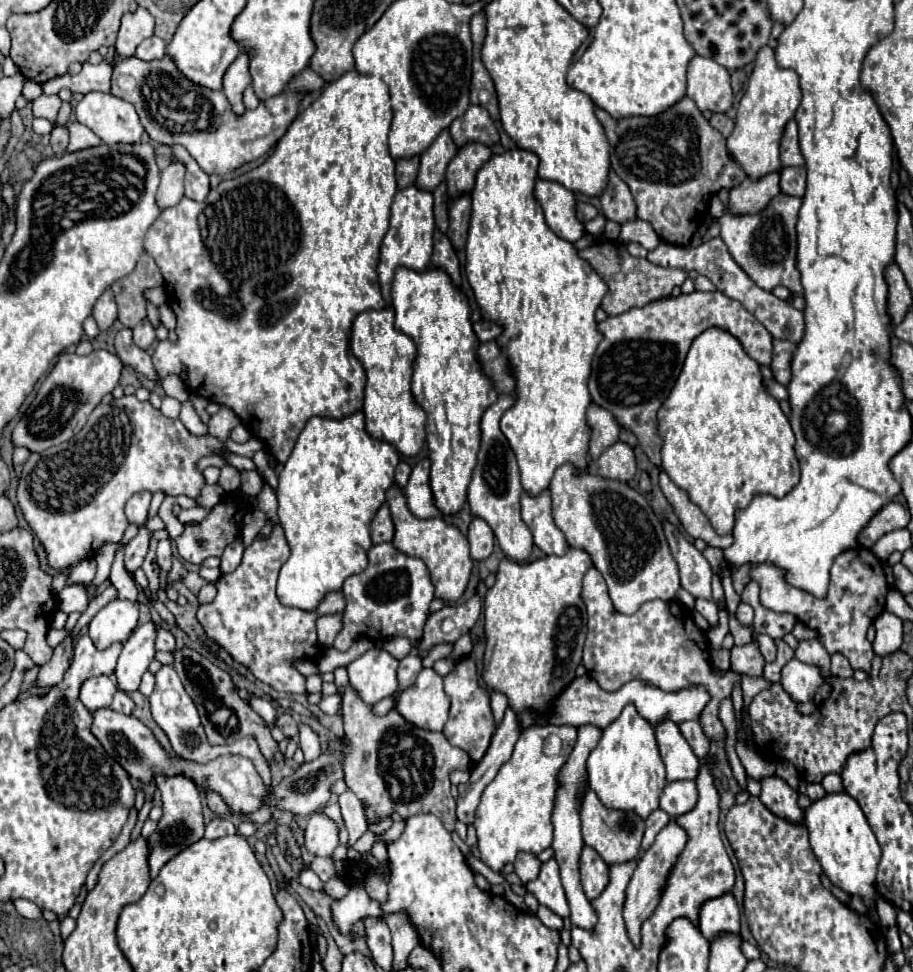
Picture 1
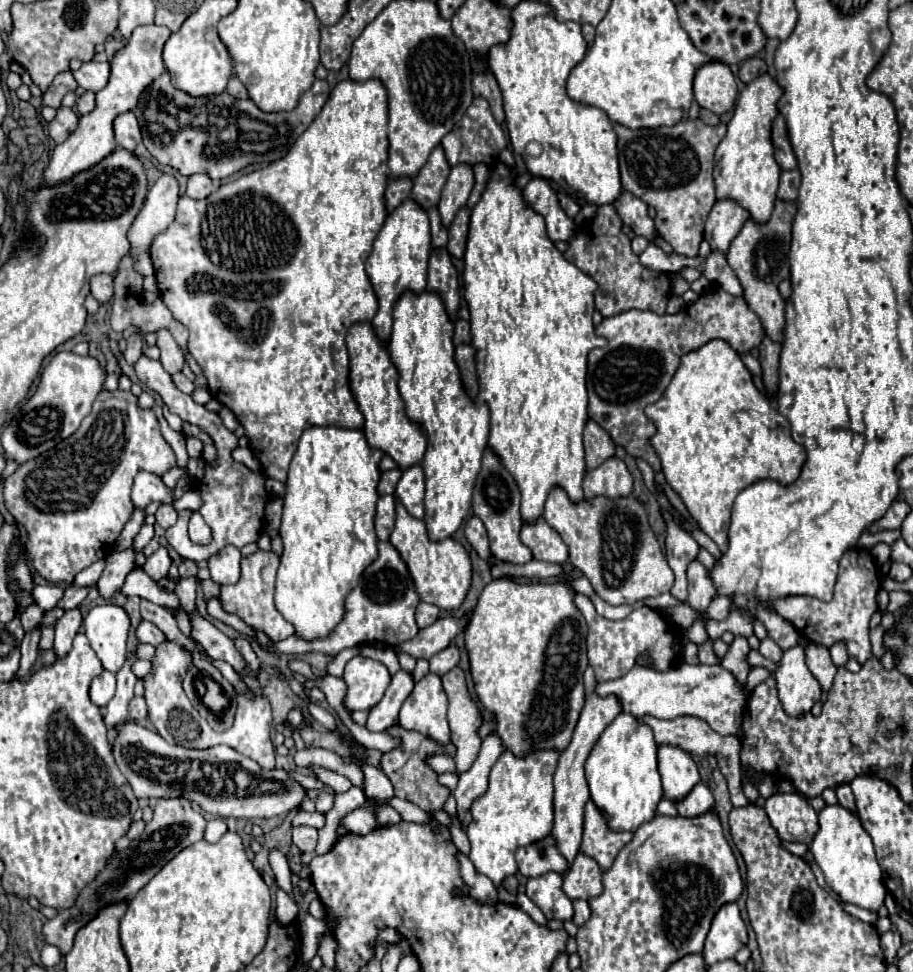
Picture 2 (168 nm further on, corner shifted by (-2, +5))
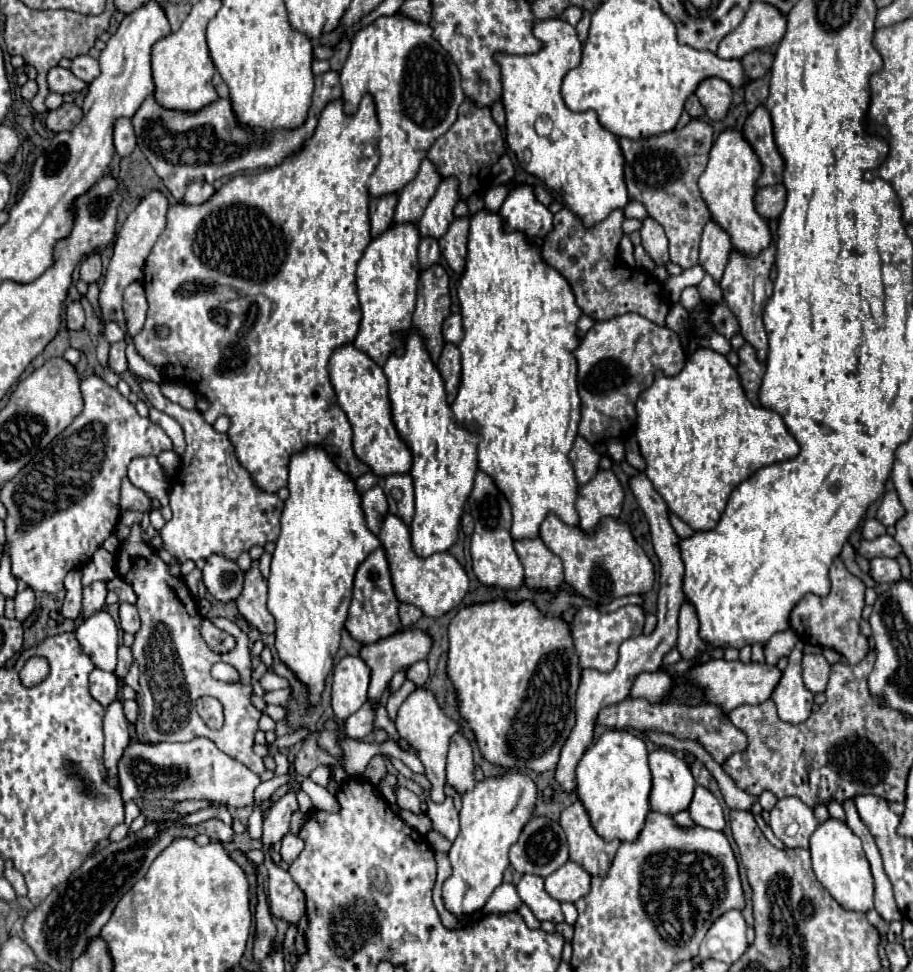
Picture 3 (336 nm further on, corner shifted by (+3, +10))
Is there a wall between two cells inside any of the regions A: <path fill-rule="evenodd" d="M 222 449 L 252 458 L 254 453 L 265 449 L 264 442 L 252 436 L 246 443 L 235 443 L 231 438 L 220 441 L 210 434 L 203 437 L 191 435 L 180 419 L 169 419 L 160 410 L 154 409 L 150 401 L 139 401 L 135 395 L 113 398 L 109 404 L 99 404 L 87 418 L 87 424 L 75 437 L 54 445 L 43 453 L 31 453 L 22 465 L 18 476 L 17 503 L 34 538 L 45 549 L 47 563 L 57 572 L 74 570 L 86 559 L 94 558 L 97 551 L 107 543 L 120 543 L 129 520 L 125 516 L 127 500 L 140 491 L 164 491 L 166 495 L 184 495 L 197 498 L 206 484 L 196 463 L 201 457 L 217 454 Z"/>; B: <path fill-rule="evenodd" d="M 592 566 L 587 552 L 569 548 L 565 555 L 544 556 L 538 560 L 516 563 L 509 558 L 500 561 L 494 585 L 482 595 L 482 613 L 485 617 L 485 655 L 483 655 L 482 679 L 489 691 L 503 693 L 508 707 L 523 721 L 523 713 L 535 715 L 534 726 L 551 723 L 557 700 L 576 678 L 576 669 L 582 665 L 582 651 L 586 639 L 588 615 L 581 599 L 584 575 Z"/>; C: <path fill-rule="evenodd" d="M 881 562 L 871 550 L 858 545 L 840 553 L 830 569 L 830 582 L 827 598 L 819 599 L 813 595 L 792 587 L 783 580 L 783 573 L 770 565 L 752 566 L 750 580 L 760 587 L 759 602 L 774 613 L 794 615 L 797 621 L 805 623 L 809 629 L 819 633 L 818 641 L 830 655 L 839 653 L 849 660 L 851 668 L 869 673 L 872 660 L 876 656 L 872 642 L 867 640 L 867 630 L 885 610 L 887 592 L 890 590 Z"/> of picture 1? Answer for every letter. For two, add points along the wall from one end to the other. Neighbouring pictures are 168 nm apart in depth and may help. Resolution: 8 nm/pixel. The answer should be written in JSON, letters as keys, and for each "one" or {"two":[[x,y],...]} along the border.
{"A":"one","B":"one","C":"one"}

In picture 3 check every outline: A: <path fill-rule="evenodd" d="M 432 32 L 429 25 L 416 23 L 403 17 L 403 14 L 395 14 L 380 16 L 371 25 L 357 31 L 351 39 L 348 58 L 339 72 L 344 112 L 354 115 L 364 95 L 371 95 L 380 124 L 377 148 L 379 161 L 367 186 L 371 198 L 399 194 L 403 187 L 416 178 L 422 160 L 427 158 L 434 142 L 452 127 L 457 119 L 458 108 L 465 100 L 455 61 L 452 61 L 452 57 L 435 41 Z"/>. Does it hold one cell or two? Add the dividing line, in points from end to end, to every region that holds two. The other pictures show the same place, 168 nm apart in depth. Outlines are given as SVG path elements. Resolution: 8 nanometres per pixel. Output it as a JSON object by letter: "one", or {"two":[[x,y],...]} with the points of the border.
{"A":"one"}

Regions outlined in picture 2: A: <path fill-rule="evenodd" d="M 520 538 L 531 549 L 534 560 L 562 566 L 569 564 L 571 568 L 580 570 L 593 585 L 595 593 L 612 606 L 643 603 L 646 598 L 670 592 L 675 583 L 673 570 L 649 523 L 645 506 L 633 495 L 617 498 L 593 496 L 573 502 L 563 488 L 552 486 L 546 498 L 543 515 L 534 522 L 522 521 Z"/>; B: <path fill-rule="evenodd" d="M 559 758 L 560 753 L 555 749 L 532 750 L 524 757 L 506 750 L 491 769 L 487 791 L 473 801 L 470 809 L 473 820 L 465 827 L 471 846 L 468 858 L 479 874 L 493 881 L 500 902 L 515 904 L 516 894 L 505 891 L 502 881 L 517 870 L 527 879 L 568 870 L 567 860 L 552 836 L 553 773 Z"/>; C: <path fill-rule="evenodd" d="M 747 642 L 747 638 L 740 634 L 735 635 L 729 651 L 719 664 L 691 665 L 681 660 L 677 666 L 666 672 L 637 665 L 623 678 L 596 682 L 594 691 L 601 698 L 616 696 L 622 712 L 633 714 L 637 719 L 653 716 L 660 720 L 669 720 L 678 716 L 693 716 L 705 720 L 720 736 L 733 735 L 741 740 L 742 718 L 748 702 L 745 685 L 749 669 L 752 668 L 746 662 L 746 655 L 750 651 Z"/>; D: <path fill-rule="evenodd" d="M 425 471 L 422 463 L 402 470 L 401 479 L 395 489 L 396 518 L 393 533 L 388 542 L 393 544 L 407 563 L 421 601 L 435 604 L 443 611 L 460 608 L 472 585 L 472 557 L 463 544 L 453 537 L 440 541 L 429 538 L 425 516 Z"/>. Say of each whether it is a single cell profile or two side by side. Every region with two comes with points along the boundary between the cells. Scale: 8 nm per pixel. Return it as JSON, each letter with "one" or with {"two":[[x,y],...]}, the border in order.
{"A":{"two":[[543,515],[542,517],[564,541],[567,547],[568,563]]},"B":{"two":[[551,835],[546,835],[532,843],[520,846],[515,851],[514,858],[518,869]]},"C":{"two":[[719,663],[732,676],[744,687]]},"D":{"two":[[396,498],[413,516],[423,519]]}}

